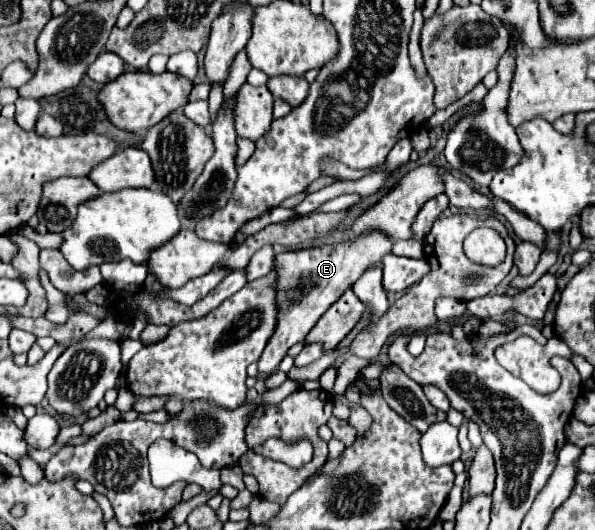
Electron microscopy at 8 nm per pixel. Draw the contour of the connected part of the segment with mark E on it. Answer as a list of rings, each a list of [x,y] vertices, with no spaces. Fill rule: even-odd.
[[[379,231],[365,233],[363,237],[347,239],[343,243],[333,245],[317,245],[311,249],[299,251],[281,251],[275,255],[273,273],[279,277],[279,285],[275,285],[275,297],[279,297],[279,325],[275,325],[275,333],[271,341],[263,349],[259,357],[259,373],[277,371],[281,359],[287,349],[295,343],[303,341],[307,333],[315,327],[321,315],[371,267],[375,267],[383,255],[391,251],[393,243]]]

